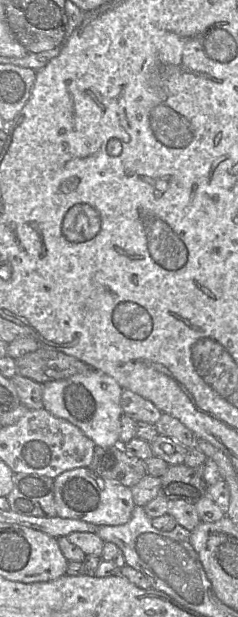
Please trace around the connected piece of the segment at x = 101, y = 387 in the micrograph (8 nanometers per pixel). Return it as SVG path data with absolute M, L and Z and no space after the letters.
M90 369L64 380L43 385L43 406L52 415L78 427L97 447L119 445L122 416L122 388L117 381L102 371Z

